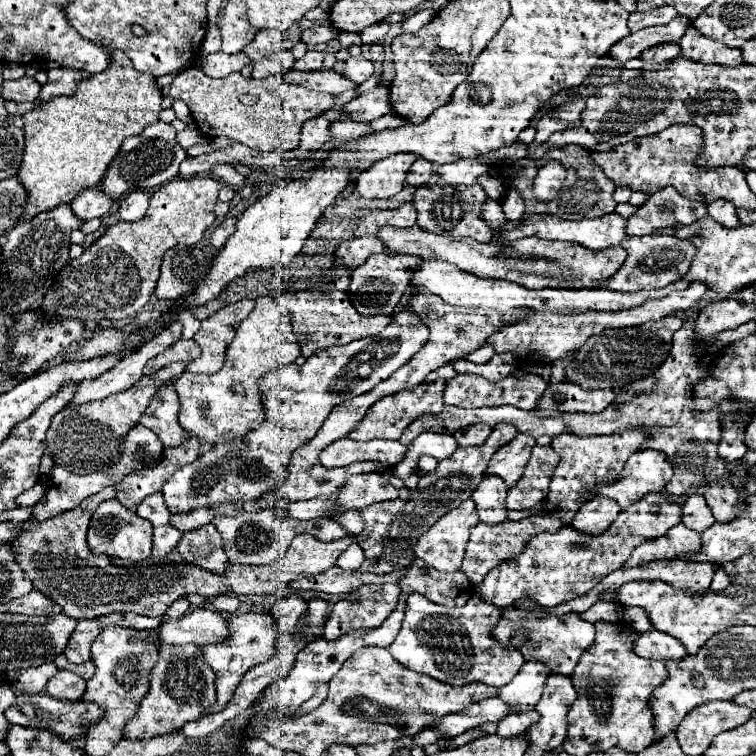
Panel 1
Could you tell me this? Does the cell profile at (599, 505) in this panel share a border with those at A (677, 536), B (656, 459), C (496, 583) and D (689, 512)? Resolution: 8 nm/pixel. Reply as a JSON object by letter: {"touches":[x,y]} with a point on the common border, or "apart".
{"A":"apart","B":{"touches":[611,498]},"C":{"touches":[594,533]},"D":"apart"}

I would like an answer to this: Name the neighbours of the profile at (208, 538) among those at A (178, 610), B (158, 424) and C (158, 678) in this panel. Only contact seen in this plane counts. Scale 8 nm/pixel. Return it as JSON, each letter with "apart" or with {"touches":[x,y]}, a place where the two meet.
{"A":"apart","B":"apart","C":"apart"}

